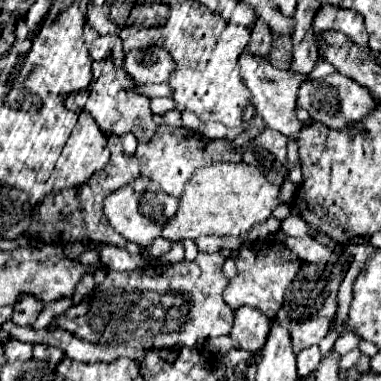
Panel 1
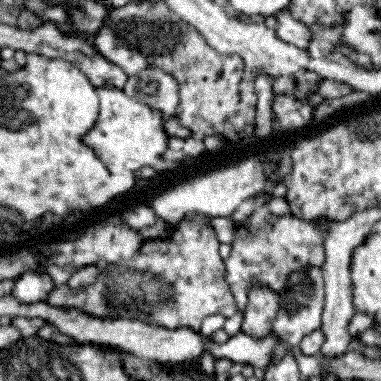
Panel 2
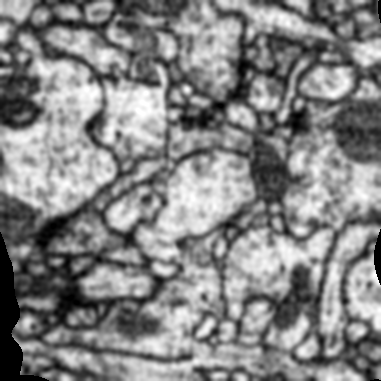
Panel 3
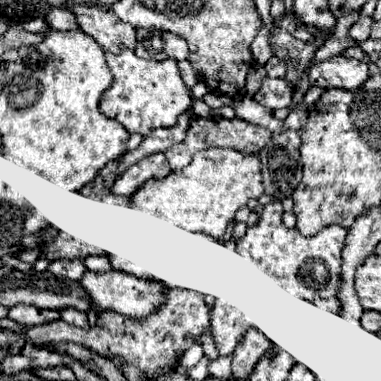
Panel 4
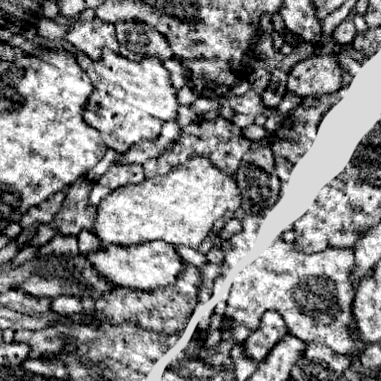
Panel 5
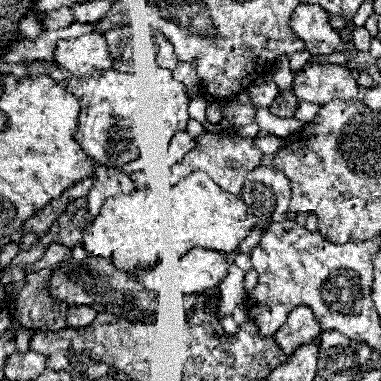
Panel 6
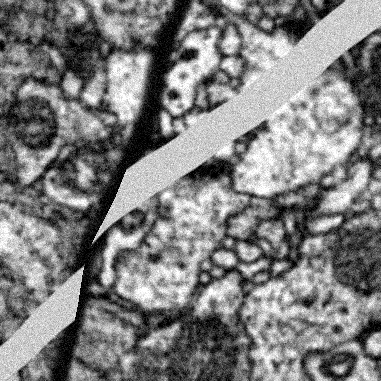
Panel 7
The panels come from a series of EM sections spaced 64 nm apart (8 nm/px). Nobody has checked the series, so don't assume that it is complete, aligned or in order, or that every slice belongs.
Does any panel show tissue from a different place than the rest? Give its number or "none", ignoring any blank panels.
7

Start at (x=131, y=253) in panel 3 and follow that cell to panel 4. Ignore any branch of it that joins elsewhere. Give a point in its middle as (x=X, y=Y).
(x=100, y=263)

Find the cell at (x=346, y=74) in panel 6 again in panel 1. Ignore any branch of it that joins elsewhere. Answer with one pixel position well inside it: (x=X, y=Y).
(x=337, y=101)

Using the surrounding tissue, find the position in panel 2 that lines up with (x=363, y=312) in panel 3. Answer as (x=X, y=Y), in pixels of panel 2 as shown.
(x=368, y=303)

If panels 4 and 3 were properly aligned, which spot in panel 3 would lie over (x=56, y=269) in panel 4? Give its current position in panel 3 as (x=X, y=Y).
(x=65, y=270)

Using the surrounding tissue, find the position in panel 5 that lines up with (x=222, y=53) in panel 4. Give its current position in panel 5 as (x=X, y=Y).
(x=207, y=57)

